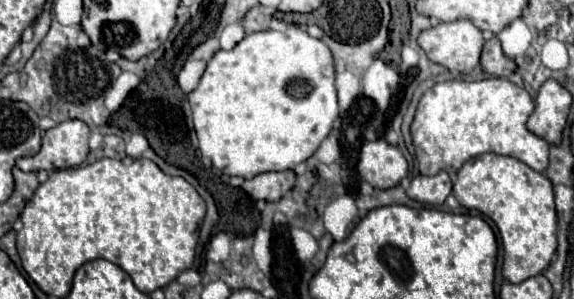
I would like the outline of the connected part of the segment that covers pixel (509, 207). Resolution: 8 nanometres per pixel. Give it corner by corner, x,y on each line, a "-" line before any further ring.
484,153
462,165
454,183
454,197
468,209
478,209
490,217
502,237
504,265
502,277
510,283
522,283
540,275
556,251
558,217
554,207
552,183
514,157

